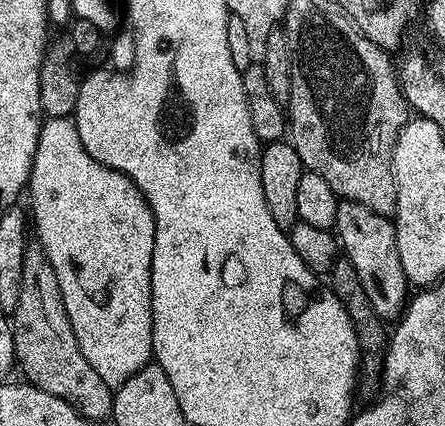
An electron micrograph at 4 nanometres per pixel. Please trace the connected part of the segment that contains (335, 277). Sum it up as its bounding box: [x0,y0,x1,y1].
[328,258,388,406]

